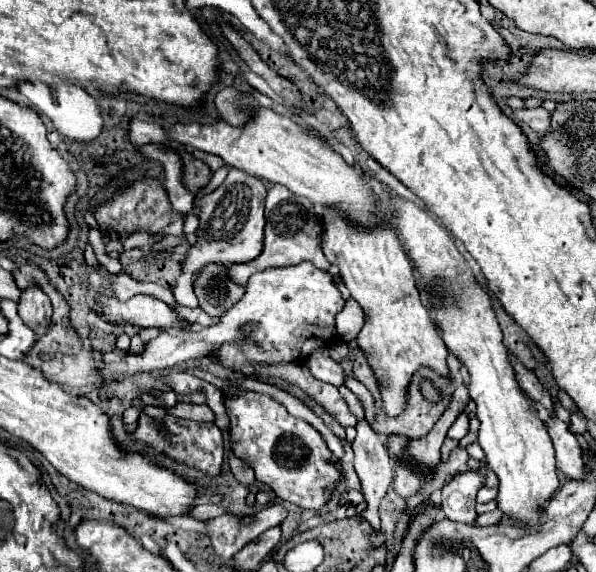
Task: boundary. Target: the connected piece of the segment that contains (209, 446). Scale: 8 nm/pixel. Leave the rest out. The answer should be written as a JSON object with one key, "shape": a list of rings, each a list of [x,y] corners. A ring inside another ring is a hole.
{"shape":[[[140,414],[140,424],[132,434],[134,440],[142,440],[150,446],[154,446],[160,452],[166,452],[170,458],[180,460],[188,466],[194,466],[210,476],[218,476],[224,462],[224,438],[222,430],[212,422],[194,422],[194,420],[182,420],[176,416],[166,414],[162,420],[156,420],[148,414]]]}

